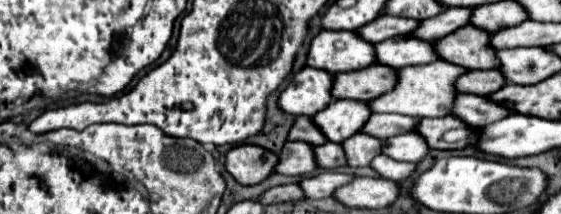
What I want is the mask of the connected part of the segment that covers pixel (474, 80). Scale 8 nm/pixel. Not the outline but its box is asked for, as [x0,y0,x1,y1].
[458,70,506,96]

